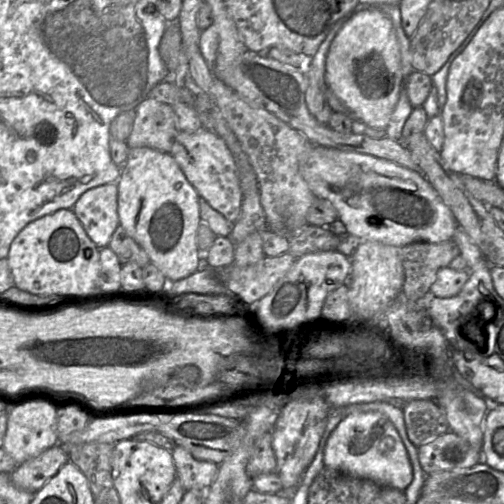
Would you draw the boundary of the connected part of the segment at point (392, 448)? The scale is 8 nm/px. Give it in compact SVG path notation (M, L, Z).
M377 412L346 416L329 437L323 458L326 468L404 491L413 479L412 465L391 421Z

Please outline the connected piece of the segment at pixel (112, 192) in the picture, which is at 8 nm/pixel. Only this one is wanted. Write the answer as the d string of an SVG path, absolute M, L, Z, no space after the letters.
M107 183L84 192L72 209L89 238L100 248L107 247L120 225L117 183Z

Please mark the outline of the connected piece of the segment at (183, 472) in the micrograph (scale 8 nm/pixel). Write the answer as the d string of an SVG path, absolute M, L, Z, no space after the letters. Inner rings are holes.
M176 445L172 450L176 477L185 491L207 490L214 482L219 465L195 459L185 448Z

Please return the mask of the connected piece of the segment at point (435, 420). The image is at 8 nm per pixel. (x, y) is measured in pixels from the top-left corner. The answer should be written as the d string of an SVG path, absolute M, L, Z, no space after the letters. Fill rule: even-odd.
M413 400L402 412L408 438L417 448L449 431L445 414L435 401Z

